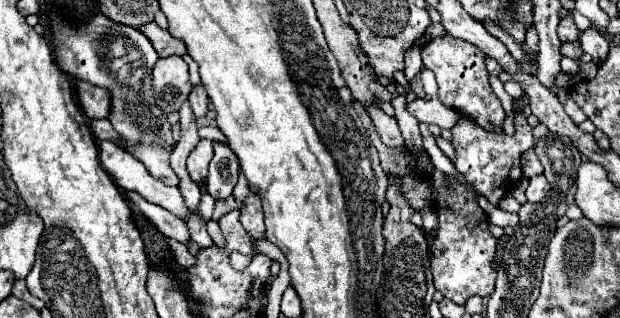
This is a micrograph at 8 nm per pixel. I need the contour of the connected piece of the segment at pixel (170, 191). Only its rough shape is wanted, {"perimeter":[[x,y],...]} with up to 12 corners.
{"perimeter":[[99,144],[103,168],[123,190],[187,220],[179,188],[153,178],[133,154]]}

